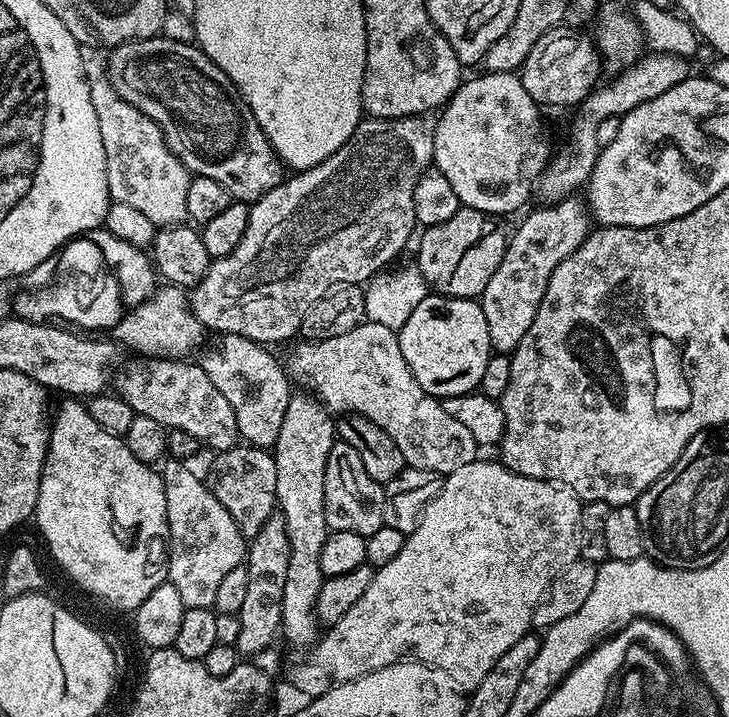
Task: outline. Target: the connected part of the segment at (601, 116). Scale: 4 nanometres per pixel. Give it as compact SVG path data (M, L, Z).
M649 51L647 54L641 55L640 59L632 64L625 72L613 75L609 84L597 86L592 89L592 93L588 95L588 99L581 102L575 109L576 117L572 120L572 152L564 152L560 157L553 159L541 173L538 179L538 196L540 192L541 201L555 202L564 200L573 195L575 188L583 189L588 183L590 174L594 170L596 160L600 157L601 144L598 142L598 126L602 122L606 122L606 118L614 118L615 116L624 116L634 106L638 106L642 102L646 102L650 98L658 98L658 94L666 94L666 90L670 90L670 86L678 86L678 82L688 79L693 75L694 68L691 68L689 61L682 56L675 56L673 53L662 53Z

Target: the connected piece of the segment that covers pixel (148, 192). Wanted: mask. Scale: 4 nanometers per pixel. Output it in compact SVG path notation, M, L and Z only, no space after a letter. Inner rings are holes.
M93 79L91 85L90 102L94 102L94 114L98 114L98 130L102 133L102 150L106 154L109 197L135 206L158 226L183 225L188 220L186 190L190 190L192 181L187 166L168 149L160 127L123 100L107 79Z

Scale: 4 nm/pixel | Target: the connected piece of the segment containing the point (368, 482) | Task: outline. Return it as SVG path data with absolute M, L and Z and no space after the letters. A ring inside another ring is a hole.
M337 442L330 450L330 458L326 462L324 513L333 532L350 530L350 534L372 538L379 528L385 527L384 485L374 482L374 478L366 474L361 455L348 444Z

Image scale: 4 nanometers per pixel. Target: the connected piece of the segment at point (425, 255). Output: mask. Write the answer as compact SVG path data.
M460 207L454 214L454 218L446 218L441 224L429 224L419 233L420 249L414 256L414 263L420 267L420 273L429 289L438 296L453 296L463 300L478 298L482 290L486 290L486 282L494 275L494 270L504 257L504 251L508 248L509 233L504 232L505 222L499 215L483 213L482 210Z

